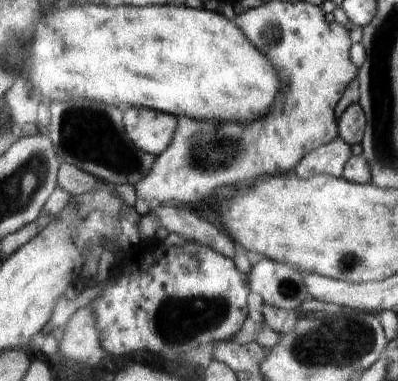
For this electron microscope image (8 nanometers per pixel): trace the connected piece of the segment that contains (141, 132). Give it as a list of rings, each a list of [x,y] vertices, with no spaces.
[[[127,108],[122,121],[130,141],[154,157],[161,156],[169,148],[178,128],[177,117],[173,114],[146,108]]]

